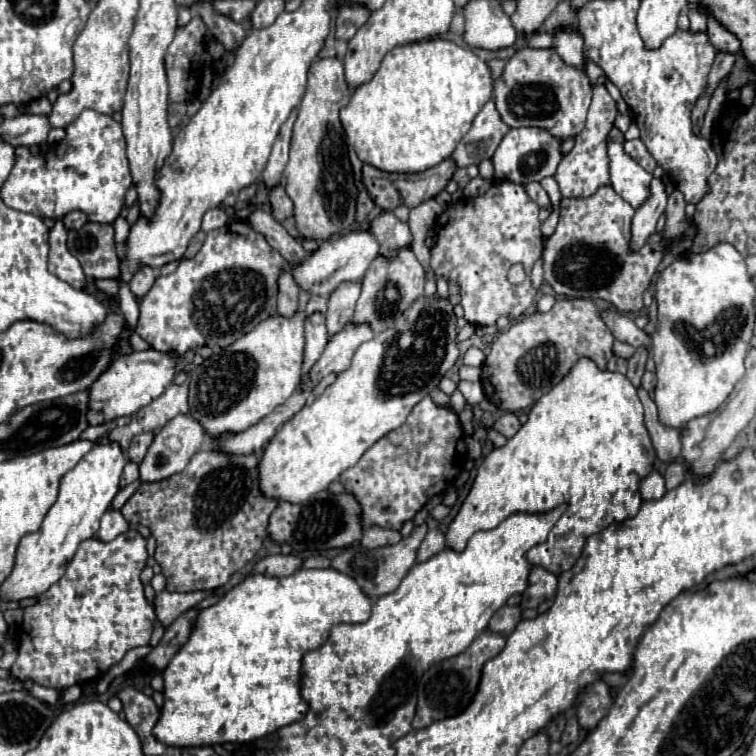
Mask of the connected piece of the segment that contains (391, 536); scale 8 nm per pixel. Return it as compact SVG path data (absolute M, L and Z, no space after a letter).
M367 527L363 531L363 539L361 545L367 549L375 549L375 547L383 547L383 545L395 545L397 541L401 541L401 533L395 529L383 529L383 527Z

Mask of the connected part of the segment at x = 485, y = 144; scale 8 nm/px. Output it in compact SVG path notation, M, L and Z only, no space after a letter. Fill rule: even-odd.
M487 101L481 111L477 113L473 127L469 133L461 139L457 149L453 151L453 159L457 167L467 165L479 165L483 159L491 159L497 145L501 143L501 137L509 133L509 125L505 125L495 109L495 101Z

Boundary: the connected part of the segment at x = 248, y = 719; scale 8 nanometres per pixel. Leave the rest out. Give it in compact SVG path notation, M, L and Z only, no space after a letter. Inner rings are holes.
M329 567L329 569L299 569L297 573L289 575L289 577L267 577L267 575L249 575L247 579L243 579L239 585L235 585L231 591L225 593L225 597L203 609L195 621L195 629L189 637L189 641L177 651L177 655L169 661L167 669L163 671L163 679L165 679L165 705L161 709L161 719L155 725L155 737L165 743L165 745L175 745L175 747L189 747L189 745L217 745L217 743L247 743L247 741L255 741L261 739L269 733L275 733L277 729L299 721L305 717L309 705L307 701L301 697L301 661L303 655L309 651L319 649L327 639L329 639L329 631L333 625L339 623L365 623L371 615L371 607L373 601L371 597L367 597L363 593L363 589L357 585L357 581L353 581L353 577Z

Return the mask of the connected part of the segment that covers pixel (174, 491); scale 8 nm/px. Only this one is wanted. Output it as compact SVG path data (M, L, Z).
M209 449L209 451L197 451L189 465L181 471L181 473L175 473L171 475L169 479L163 479L163 481L155 481L155 483L141 483L141 487L133 493L133 497L129 497L129 501L123 505L121 513L123 517L129 521L129 523L139 523L139 525L147 525L151 535L155 537L157 541L157 551L155 551L155 561L161 565L163 569L163 575L167 579L167 591L199 591L199 589L217 589L217 587L223 587L229 577L239 571L247 561L251 561L255 557L255 553L261 549L263 545L263 539L267 537L267 523L269 523L269 517L273 513L273 509L277 507L277 499L271 499L271 497L265 497L261 491L259 491L259 463L261 463L261 455L259 453L249 453L249 455L233 455L233 453L225 453L225 451L219 451L219 449Z

